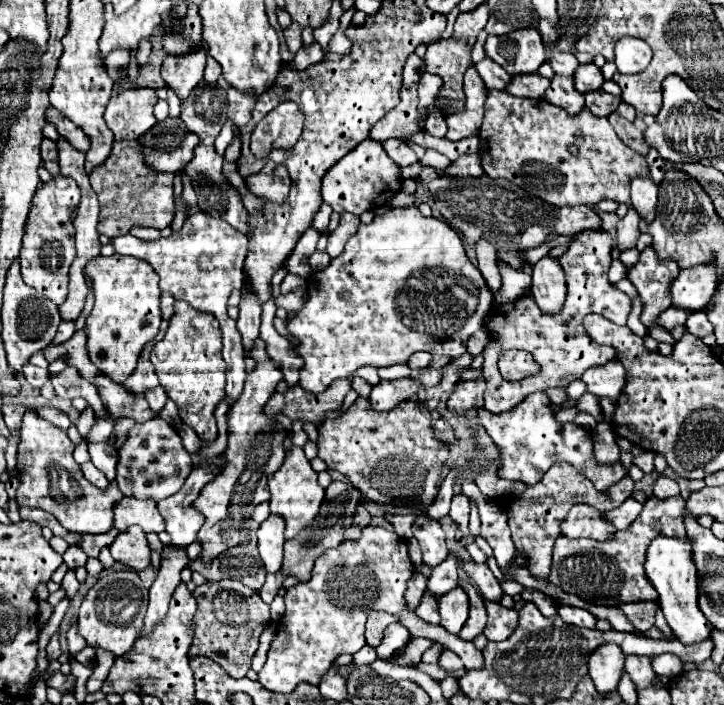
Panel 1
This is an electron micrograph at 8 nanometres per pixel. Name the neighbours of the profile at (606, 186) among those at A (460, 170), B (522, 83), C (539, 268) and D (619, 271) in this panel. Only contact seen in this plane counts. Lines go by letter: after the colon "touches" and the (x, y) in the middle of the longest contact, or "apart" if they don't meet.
A: touches (481, 162)
B: touches (521, 96)
C: apart
D: apart

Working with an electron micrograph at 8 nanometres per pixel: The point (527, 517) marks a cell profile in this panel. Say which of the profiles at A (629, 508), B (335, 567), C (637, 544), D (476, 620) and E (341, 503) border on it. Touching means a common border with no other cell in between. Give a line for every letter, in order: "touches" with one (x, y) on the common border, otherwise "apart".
A: touches (618, 506)
B: apart
C: touches (551, 557)
D: apart
E: apart

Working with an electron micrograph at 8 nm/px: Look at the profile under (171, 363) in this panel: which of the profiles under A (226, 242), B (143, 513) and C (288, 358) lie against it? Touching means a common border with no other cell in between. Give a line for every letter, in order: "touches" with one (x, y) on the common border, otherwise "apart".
A: touches (221, 337)
B: apart
C: apart

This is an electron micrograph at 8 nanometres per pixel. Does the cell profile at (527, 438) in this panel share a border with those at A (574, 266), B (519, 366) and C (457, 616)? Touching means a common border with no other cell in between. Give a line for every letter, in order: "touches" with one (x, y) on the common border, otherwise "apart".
A: touches (515, 406)
B: apart
C: apart

